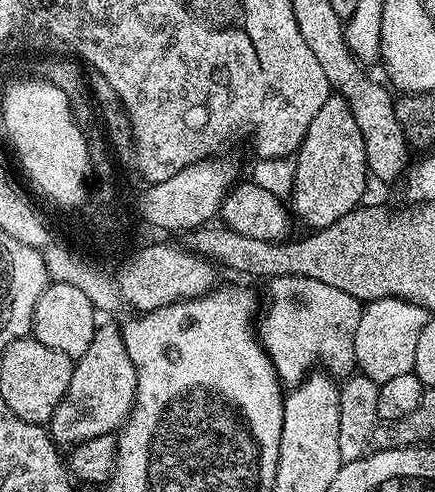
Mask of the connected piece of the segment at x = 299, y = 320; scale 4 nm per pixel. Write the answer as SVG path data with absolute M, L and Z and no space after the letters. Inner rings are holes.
M279 277L271 280L269 285L272 305L262 321L259 320L256 333L274 364L279 380L285 386L296 387L313 367L321 367L336 377L347 376L355 368L355 333L364 308L363 302L344 291L310 278Z

